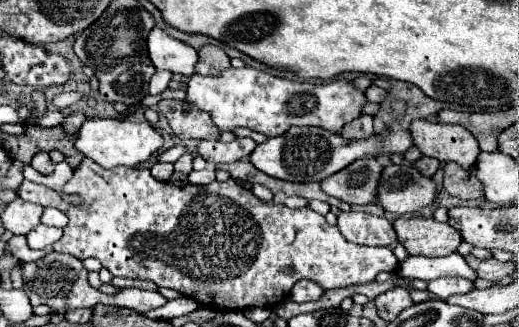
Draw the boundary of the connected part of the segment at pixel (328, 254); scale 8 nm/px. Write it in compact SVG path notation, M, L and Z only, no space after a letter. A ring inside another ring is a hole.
M85 157L79 163L79 167L73 171L73 177L67 181L67 185L63 187L61 193L57 193L57 191L53 191L53 189L49 189L45 185L37 185L37 183L29 183L29 181L23 181L19 185L19 189L17 189L17 193L25 201L39 203L43 207L55 207L55 209L63 211L69 217L69 223L63 227L63 237L53 245L55 251L69 253L69 255L79 257L79 259L95 257L115 277L131 277L131 279L147 279L147 281L153 281L157 287L175 289L181 295L195 299L199 305L209 307L209 309L215 309L215 311L243 311L247 307L275 307L275 303L281 303L281 301L285 301L289 297L291 287L299 279L317 281L319 285L323 285L323 289L337 289L337 287L347 287L347 285L371 283L379 271L393 273L399 267L399 261L397 261L397 257L393 255L393 251L389 247L363 247L363 245L349 243L339 233L337 227L327 225L327 221L325 221L323 215L319 215L319 213L315 213L315 211L311 211L307 207L303 207L303 209L289 209L289 207L277 205L273 201L263 201L263 199L255 197L249 189L245 189L243 185L239 185L235 179L229 179L229 181L223 181L223 183L213 181L213 183L203 185L203 187L201 185L191 185L191 183L175 185L171 181L159 181L159 179L155 179L147 167L133 167L133 169L129 169L129 167L115 167L115 169L103 169L101 165L97 165L95 161L91 161L91 159ZM67 193L79 193L79 195L83 195L89 205L83 207L83 209L77 209L77 207L69 205L67 201L63 201L63 195L67 195Z

